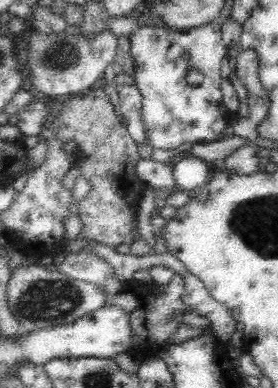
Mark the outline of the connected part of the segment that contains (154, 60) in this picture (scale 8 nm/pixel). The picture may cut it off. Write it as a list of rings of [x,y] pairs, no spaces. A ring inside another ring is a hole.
[[[214,21],[208,24],[203,24],[199,27],[194,28],[170,28],[170,27],[151,27],[142,26],[138,28],[134,34],[129,36],[131,42],[131,55],[134,57],[136,70],[135,70],[135,85],[138,87],[139,92],[142,96],[142,113],[141,122],[146,134],[146,143],[148,143],[153,149],[158,148],[160,150],[172,150],[174,148],[180,148],[181,146],[188,144],[192,146],[193,144],[204,144],[219,141],[220,135],[227,128],[228,125],[228,112],[223,103],[223,94],[221,89],[222,79],[220,76],[220,64],[225,55],[228,55],[227,48],[225,47],[225,42],[223,41],[221,35],[221,26],[218,21]],[[192,69],[198,71],[201,76],[201,82],[197,85],[188,84],[186,80],[186,75],[188,71]]]

